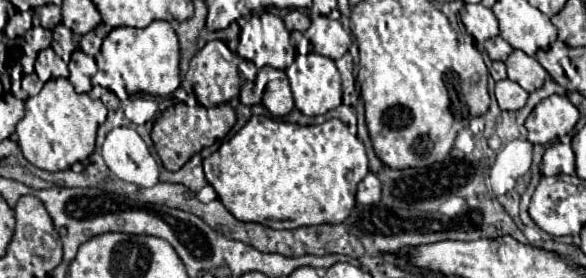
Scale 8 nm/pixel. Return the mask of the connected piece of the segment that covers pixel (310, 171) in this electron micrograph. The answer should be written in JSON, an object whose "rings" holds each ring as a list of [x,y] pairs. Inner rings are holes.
{"rings":[[[251,116],[251,120],[227,142],[203,160],[207,182],[219,194],[223,206],[237,218],[265,224],[271,228],[301,228],[317,224],[341,224],[355,206],[357,184],[369,172],[365,145],[341,120],[327,120],[319,126],[299,126],[277,122],[267,116]]]}

